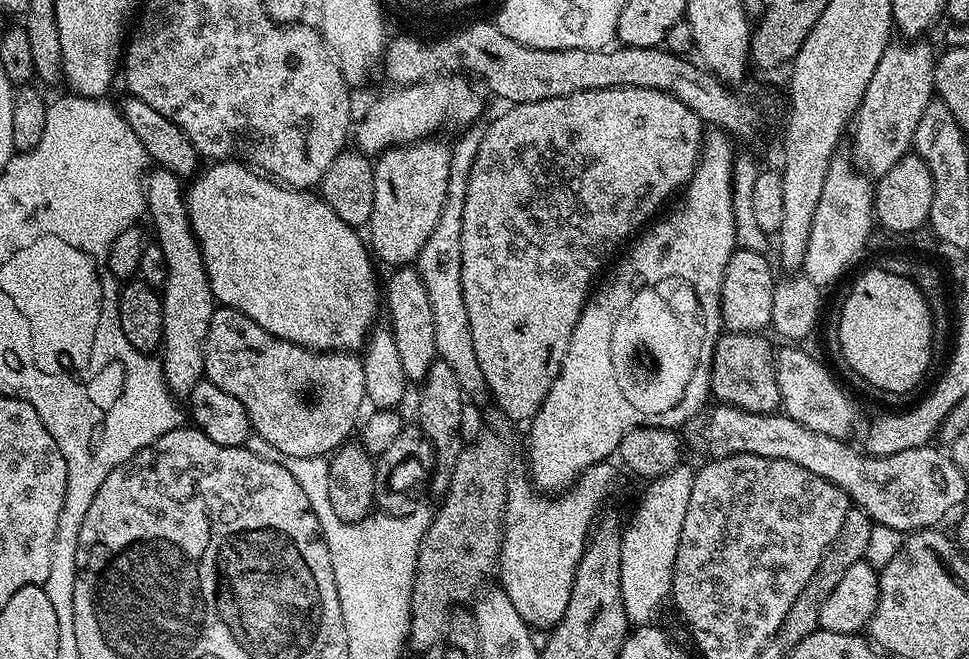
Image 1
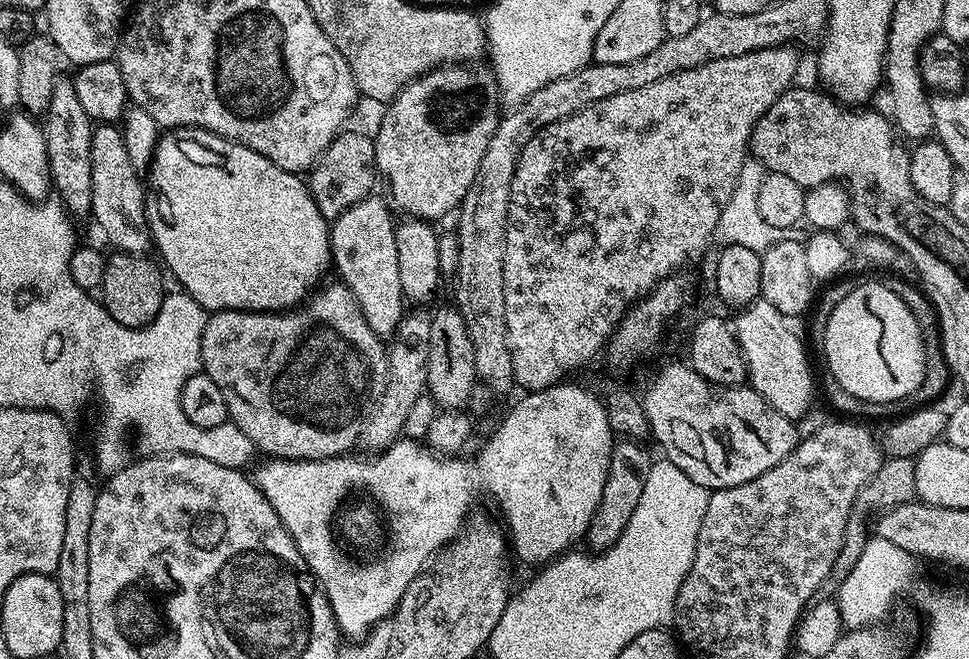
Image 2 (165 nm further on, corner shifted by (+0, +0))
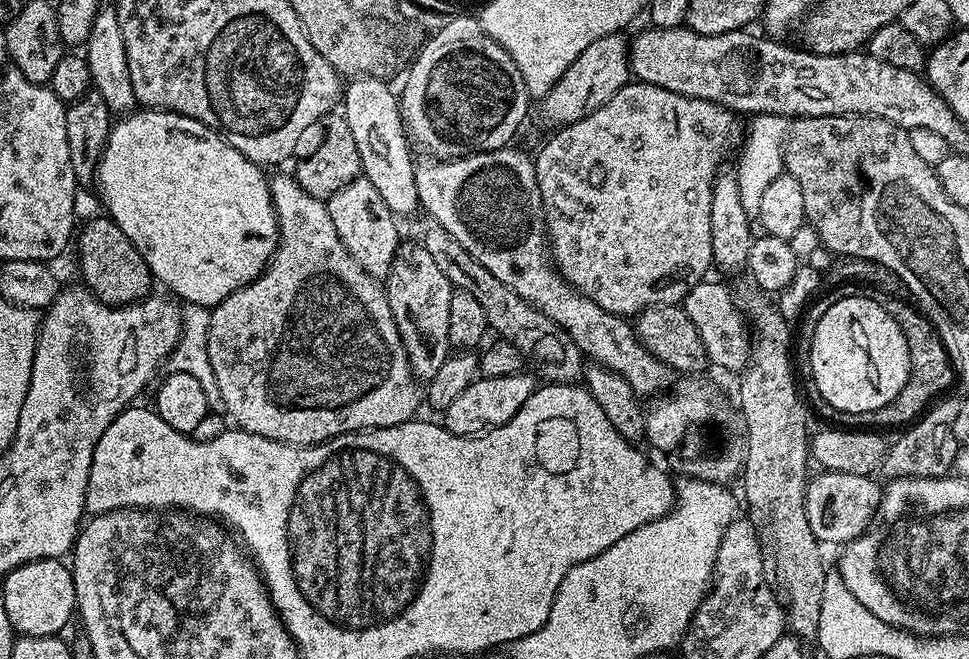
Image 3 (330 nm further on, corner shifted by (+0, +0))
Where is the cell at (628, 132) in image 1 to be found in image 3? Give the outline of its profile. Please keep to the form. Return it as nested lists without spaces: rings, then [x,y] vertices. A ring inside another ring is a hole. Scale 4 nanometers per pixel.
[[[629,82],[622,86],[622,90],[618,90],[618,94],[614,94],[614,98],[610,98],[610,102],[606,102],[606,106],[598,106],[594,114],[573,124],[557,127],[553,132],[556,133],[541,146],[540,153],[535,153],[534,163],[538,190],[544,203],[544,222],[548,229],[550,255],[556,271],[571,288],[602,306],[602,310],[613,312],[615,316],[632,318],[660,304],[679,305],[684,295],[709,275],[708,268],[713,267],[710,250],[710,198],[716,174],[723,165],[720,163],[743,145],[746,135],[745,121],[731,109],[714,101],[674,94],[674,90],[662,90],[662,86]]]

